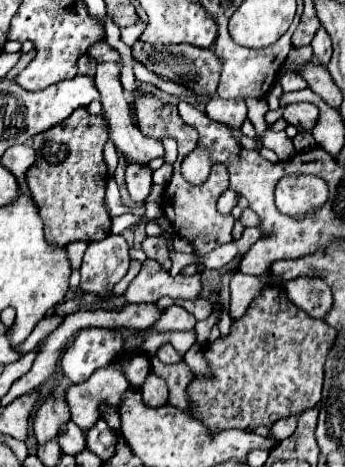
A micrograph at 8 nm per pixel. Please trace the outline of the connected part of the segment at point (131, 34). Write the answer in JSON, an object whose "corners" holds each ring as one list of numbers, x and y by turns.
{"corners":[[138,18,138,24,134,24,134,26,122,30,122,36,120,36,122,42,128,44,128,46,132,46,132,44,138,40,138,36,144,32,144,28,146,28,146,22,144,22,142,18]]}

